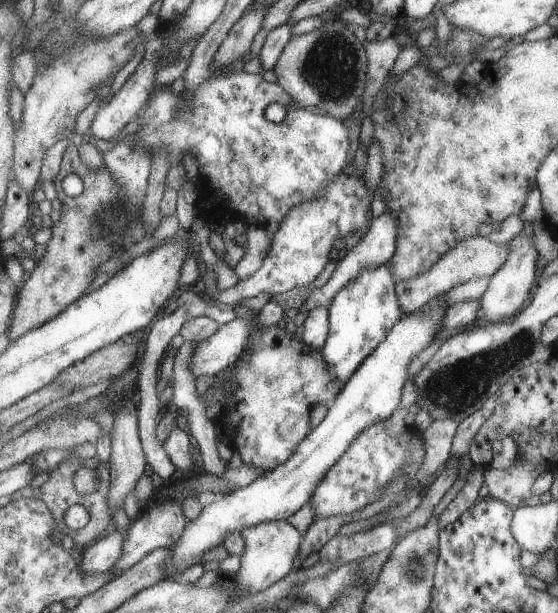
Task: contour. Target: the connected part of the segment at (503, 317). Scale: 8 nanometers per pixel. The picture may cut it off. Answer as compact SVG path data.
M521 230L511 241L511 255L507 259L507 263L497 271L497 273L491 278L491 285L485 292L485 295L481 298L481 309L483 313L479 316L478 322L486 325L493 325L495 323L503 323L503 321L511 320L511 317L515 317L517 313L521 313L531 300L531 289L533 285L536 285L540 280L537 280L537 259L539 259L539 253L533 245L533 241L523 233Z

